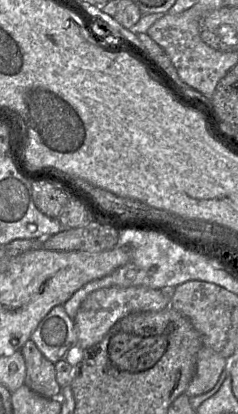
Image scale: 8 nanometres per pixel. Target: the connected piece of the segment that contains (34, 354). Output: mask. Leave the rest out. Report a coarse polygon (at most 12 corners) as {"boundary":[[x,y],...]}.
{"boundary":[[29,339],[21,349],[25,384],[58,398],[55,366]]}

